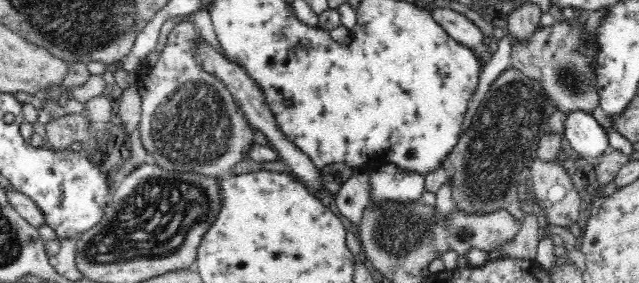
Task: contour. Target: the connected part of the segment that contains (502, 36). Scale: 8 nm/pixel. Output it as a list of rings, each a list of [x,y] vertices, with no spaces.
[[[508,28],[504,32],[499,33],[498,49],[491,56],[487,65],[483,68],[483,72],[479,77],[477,88],[471,94],[471,102],[469,102],[469,108],[463,116],[463,122],[461,123],[461,130],[459,131],[459,138],[461,138],[466,131],[470,128],[472,120],[476,115],[476,111],[481,101],[489,89],[491,83],[503,72],[506,71],[510,63],[511,52],[511,40],[513,35],[509,33]]]

